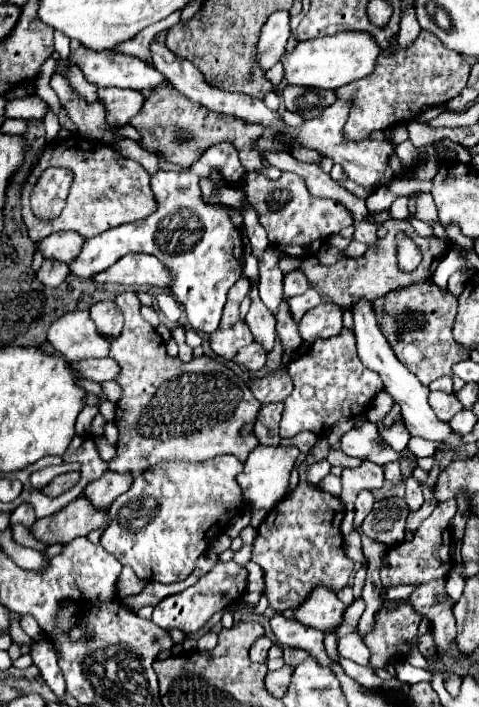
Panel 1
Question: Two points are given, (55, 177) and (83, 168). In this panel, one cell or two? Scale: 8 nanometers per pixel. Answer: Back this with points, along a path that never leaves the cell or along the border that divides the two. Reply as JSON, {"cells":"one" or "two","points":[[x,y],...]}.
{"cells":"two","points":[[59,217],[62,210],[66,207],[67,197],[69,196],[74,179],[73,172],[69,168],[51,167],[44,170],[31,193]]}

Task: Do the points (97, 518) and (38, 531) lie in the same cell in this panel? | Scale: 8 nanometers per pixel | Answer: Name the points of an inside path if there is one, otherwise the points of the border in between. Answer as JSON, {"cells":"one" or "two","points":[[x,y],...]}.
{"cells":"one","points":[[67,530]]}

